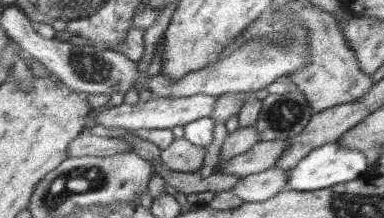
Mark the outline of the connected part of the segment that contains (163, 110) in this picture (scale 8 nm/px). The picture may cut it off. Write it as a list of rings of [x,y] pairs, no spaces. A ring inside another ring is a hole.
[[[197,94],[189,97],[168,97],[159,98],[151,97],[145,103],[134,105],[121,104],[117,107],[111,107],[101,111],[95,116],[95,125],[101,125],[108,129],[125,129],[125,130],[139,130],[139,129],[169,129],[174,127],[184,127],[191,124],[193,121],[209,118],[213,112],[213,106],[217,102],[218,96],[210,96],[205,94]]]

